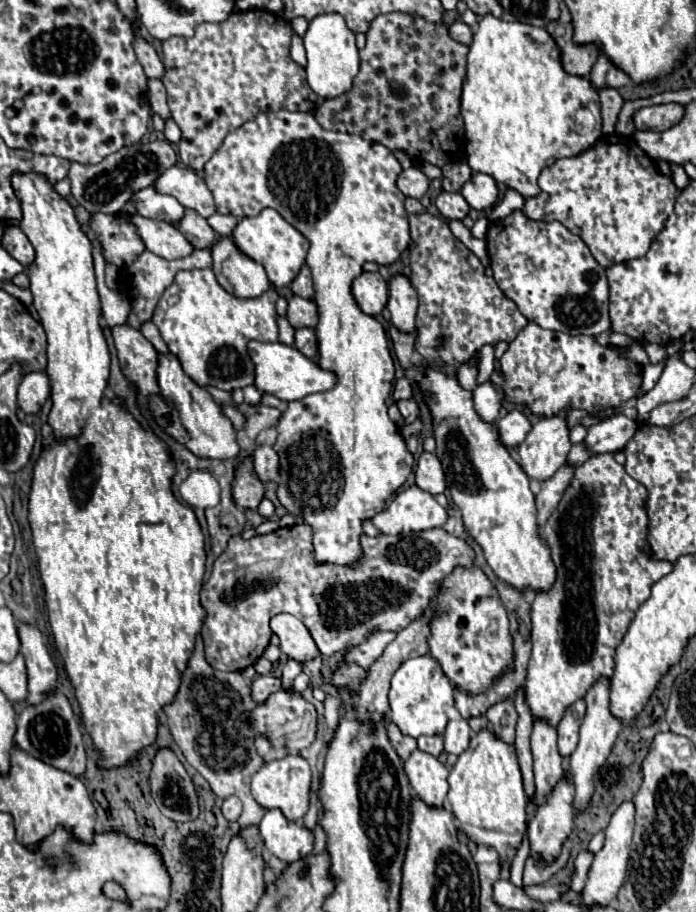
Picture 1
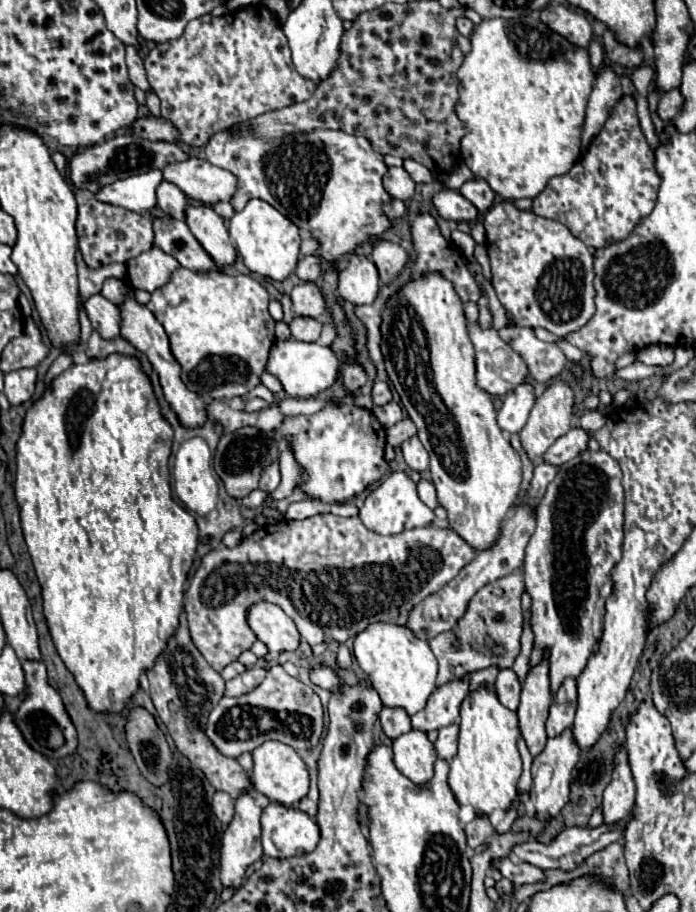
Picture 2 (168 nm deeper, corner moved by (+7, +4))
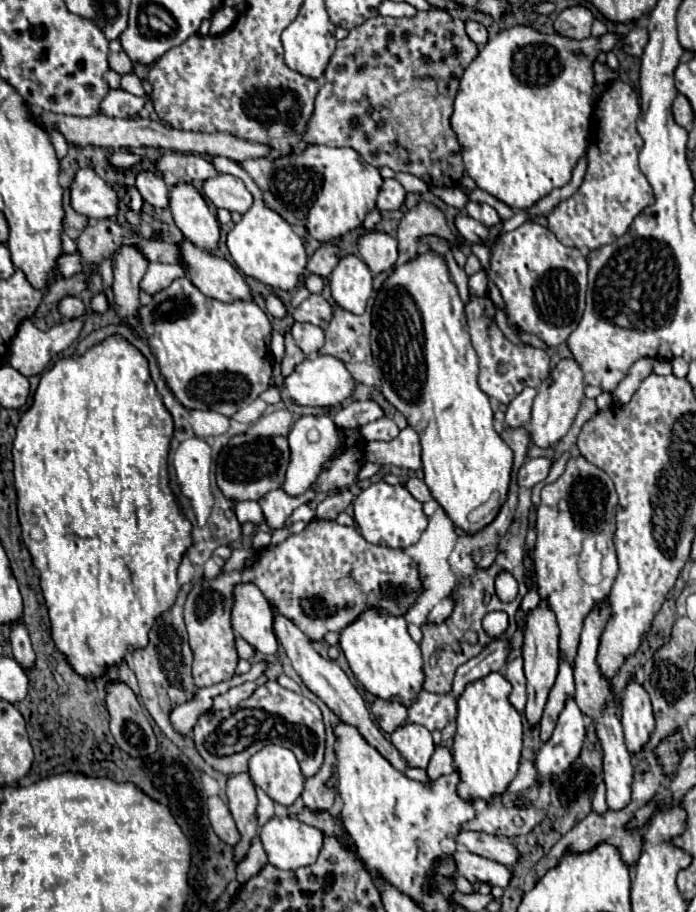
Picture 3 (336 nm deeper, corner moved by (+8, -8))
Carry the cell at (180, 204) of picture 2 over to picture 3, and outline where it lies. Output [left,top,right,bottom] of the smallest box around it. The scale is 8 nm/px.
[136,172,168,208]

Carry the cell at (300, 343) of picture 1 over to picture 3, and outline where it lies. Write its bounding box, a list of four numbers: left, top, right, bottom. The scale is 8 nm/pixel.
[292,322,324,354]

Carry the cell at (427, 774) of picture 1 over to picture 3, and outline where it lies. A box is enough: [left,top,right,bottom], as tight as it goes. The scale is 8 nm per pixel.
[390,722,434,768]

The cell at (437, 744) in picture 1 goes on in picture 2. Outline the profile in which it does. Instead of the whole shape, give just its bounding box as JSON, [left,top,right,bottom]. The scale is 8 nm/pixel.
[411,678,469,732]

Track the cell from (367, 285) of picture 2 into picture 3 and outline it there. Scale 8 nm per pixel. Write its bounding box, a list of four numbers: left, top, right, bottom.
[330,254,372,314]

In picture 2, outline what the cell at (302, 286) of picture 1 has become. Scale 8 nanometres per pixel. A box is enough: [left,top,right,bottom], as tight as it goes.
[295,256,321,282]

